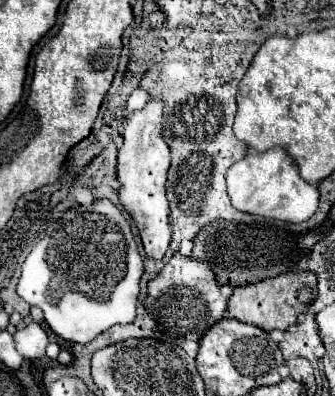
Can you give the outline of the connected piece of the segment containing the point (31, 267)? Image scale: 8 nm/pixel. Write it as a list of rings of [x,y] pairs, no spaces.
[[[103,198],[89,206],[73,206],[63,212],[63,216],[47,230],[47,236],[41,238],[25,258],[17,294],[31,306],[39,306],[45,312],[45,322],[57,336],[69,342],[87,344],[111,326],[129,324],[135,320],[141,274],[143,260],[139,256],[131,226],[119,208],[111,200]]]

